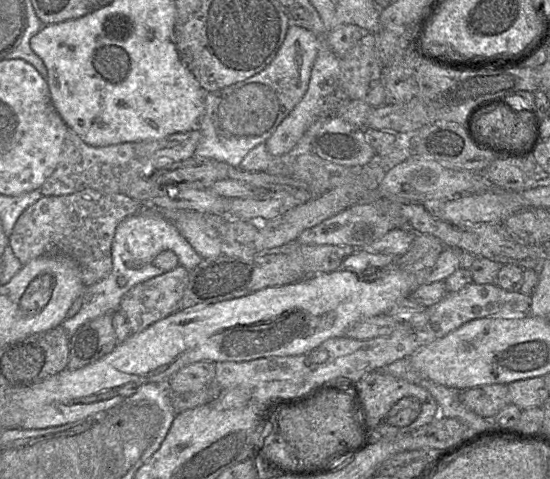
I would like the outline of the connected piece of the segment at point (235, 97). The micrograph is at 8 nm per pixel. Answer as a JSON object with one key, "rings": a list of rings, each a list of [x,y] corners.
{"rings":[[[289,25],[281,47],[267,67],[244,81],[214,92],[206,92],[204,99],[205,110],[198,128],[201,138],[194,156],[211,158],[233,167],[239,167],[244,157],[252,149],[259,144],[265,143],[271,137],[279,124],[305,95],[319,47],[320,38],[311,30],[298,25]]]}

